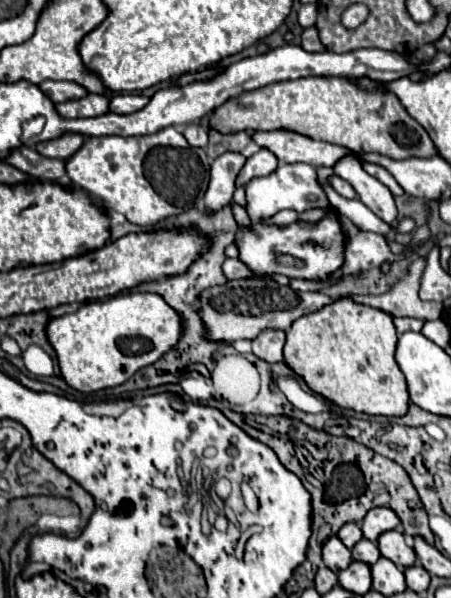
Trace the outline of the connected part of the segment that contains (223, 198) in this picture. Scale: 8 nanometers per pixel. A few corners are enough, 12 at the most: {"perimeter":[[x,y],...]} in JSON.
{"perimeter":[[226,152],[212,162],[206,214],[232,202],[244,156]]}

